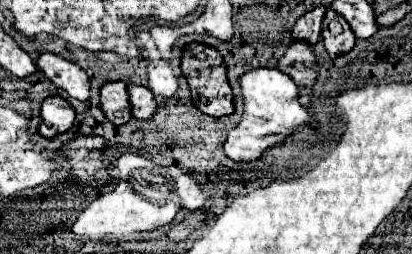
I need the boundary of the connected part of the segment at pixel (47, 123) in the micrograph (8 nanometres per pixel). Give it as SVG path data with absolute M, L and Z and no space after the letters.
M49 96L41 108L39 134L43 138L55 138L67 132L73 126L73 120L75 120L75 110L69 106L69 102L61 96Z

